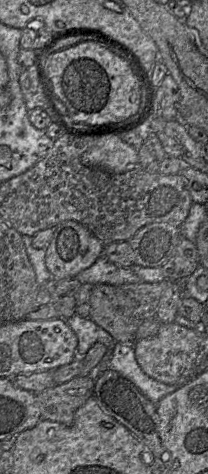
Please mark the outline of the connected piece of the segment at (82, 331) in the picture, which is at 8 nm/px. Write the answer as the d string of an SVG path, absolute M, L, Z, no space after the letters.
M74 314L66 319L66 323L74 331L78 339L74 360L82 360L88 350L97 342L104 344L109 353L112 352L117 343L107 331L89 317L84 318Z

